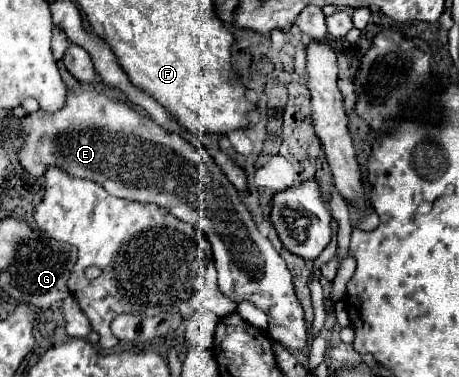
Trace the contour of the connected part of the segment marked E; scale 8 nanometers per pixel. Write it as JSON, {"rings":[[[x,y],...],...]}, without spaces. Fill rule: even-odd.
{"rings":[[[55,27],[51,49],[65,87],[69,89],[67,101],[57,113],[37,111],[23,117],[25,143],[19,151],[19,161],[25,171],[39,177],[45,173],[45,167],[57,165],[75,177],[103,185],[115,197],[155,203],[173,213],[173,217],[201,229],[213,249],[221,293],[231,301],[249,301],[265,311],[269,317],[269,333],[275,341],[291,349],[305,347],[307,327],[293,291],[291,273],[269,239],[259,233],[233,183],[207,151],[195,147],[189,139],[169,133],[129,105],[109,99],[107,87],[99,87],[97,91],[73,79],[63,67],[63,55],[71,45],[67,35]]]}

